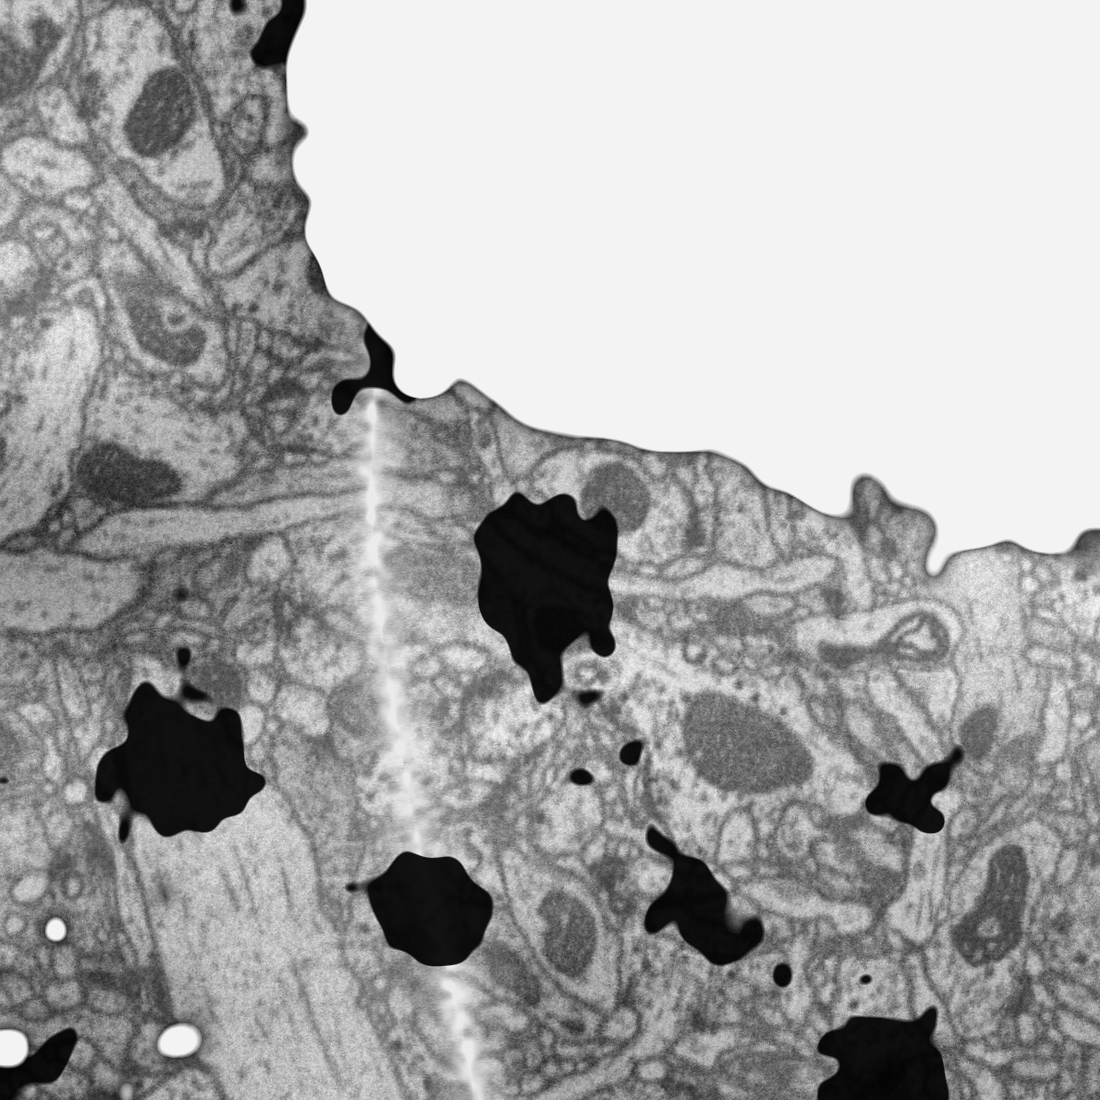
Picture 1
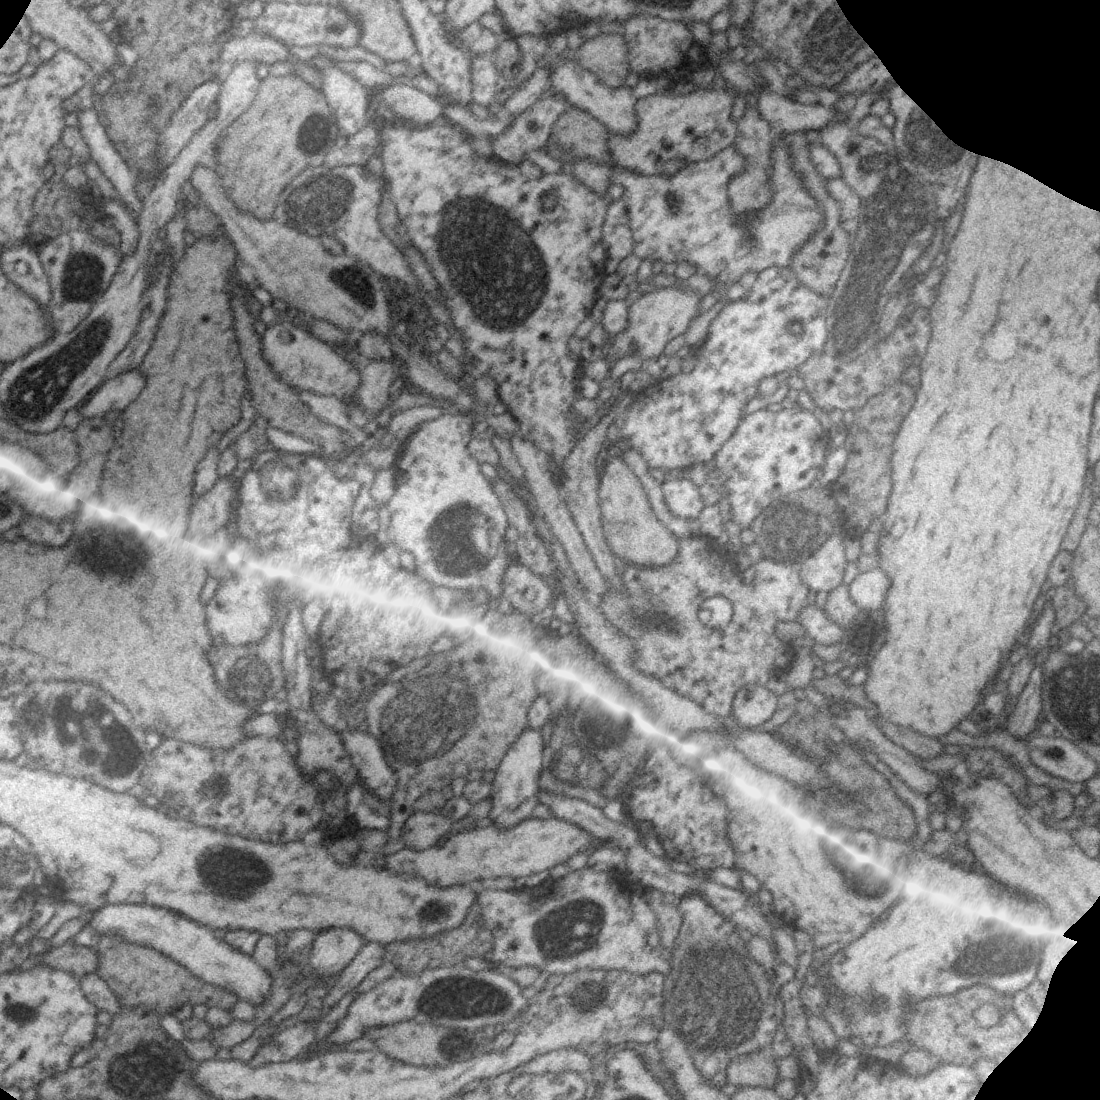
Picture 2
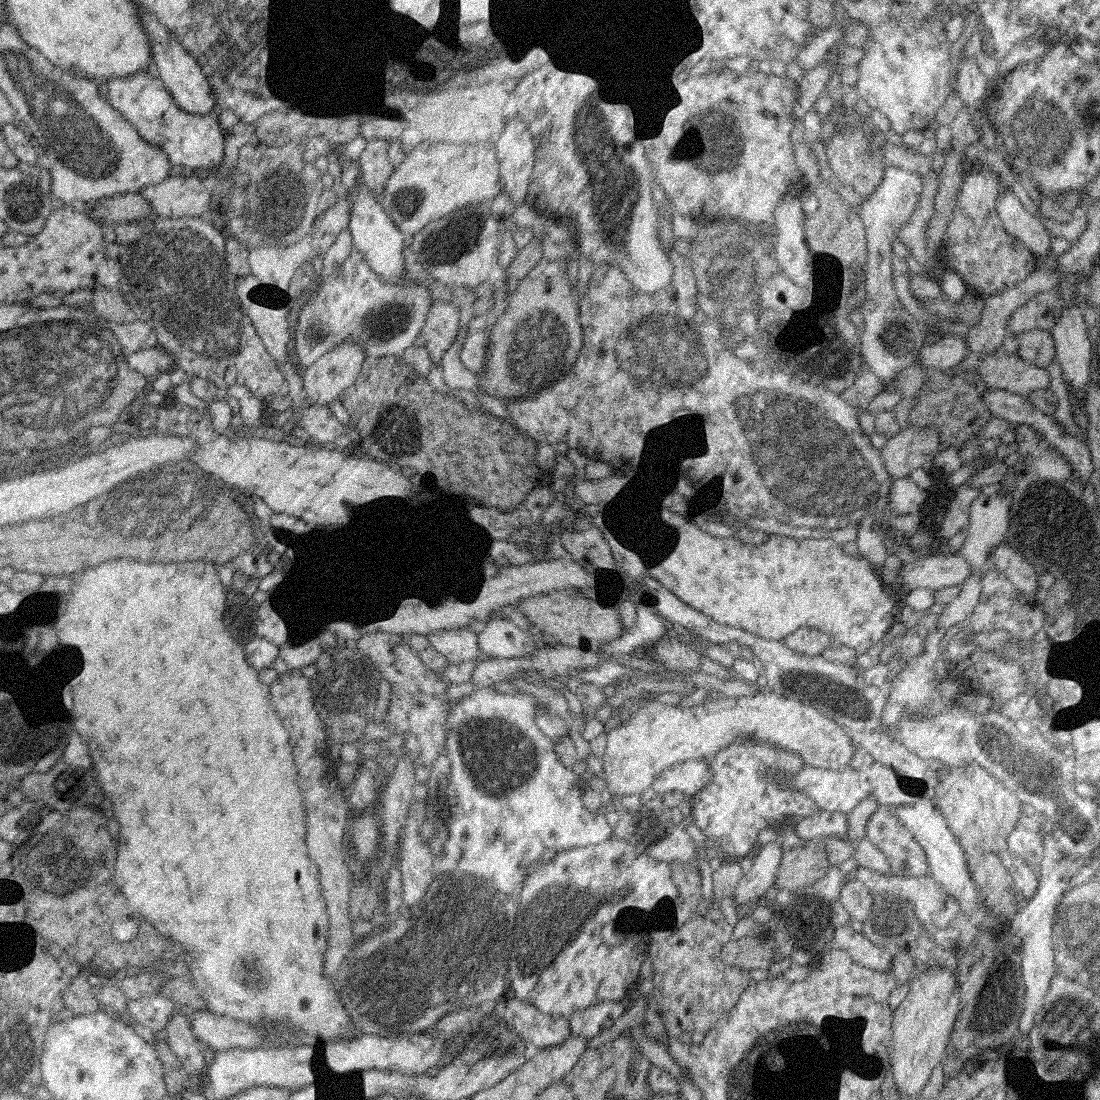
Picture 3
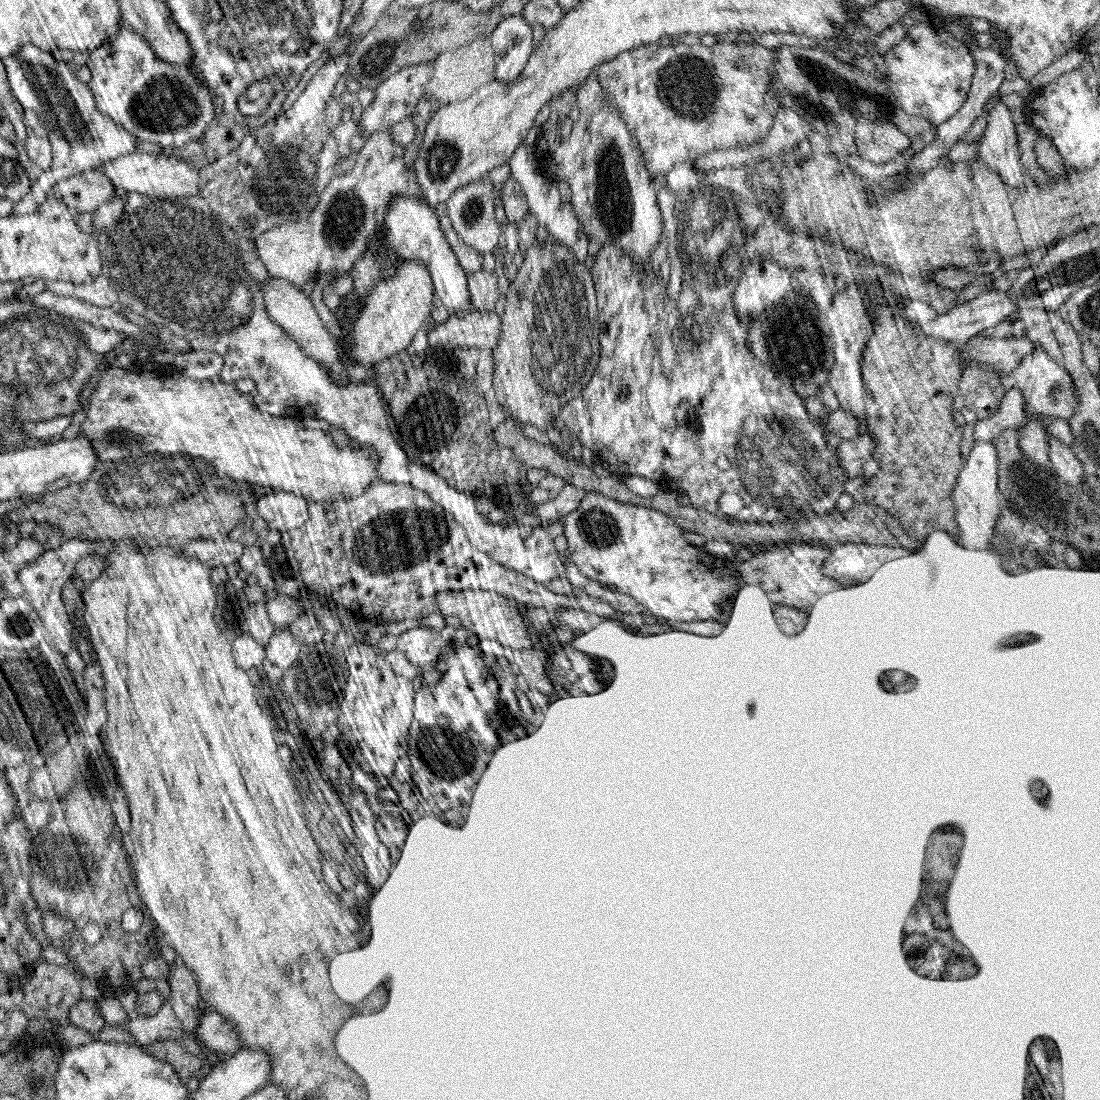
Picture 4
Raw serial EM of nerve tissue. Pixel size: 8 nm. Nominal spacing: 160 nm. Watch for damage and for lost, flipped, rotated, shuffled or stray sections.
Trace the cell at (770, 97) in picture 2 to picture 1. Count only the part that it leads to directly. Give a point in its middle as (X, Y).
(623, 1024)

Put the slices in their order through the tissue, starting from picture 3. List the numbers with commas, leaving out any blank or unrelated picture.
3, 4, 2, 1

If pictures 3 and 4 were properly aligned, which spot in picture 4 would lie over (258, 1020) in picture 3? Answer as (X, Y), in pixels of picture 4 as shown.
(278, 1006)

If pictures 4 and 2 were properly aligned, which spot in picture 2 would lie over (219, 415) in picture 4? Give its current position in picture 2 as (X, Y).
(765, 835)

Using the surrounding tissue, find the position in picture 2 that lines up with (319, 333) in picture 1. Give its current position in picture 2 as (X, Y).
(625, 873)

